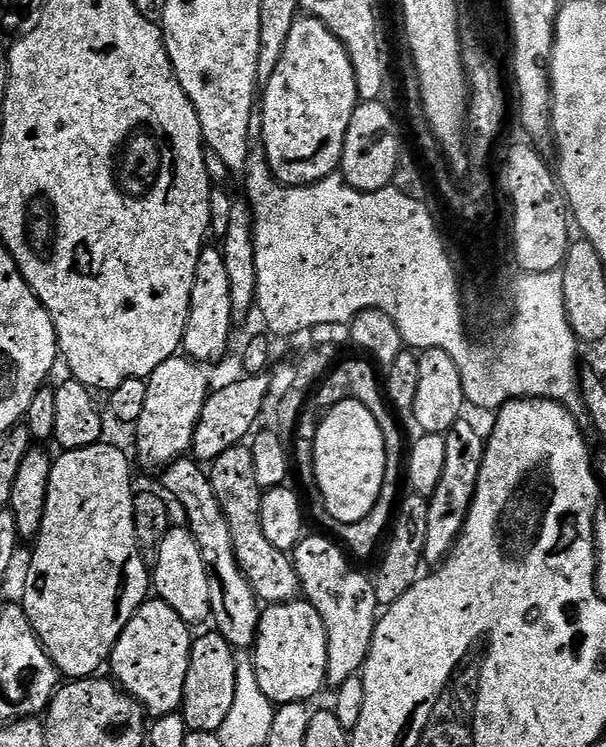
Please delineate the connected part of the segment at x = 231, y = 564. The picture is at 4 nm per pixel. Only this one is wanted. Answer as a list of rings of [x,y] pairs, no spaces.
[[[188,456],[181,457],[169,465],[161,476],[165,488],[163,491],[185,507],[188,515],[187,528],[202,552],[207,582],[210,584],[211,617],[213,622],[216,622],[215,629],[235,649],[249,649],[255,643],[262,610],[260,602],[256,599],[256,592],[250,587],[248,579],[237,564],[233,535],[230,534],[229,522],[222,513],[217,495],[214,494],[211,477],[195,459]]]

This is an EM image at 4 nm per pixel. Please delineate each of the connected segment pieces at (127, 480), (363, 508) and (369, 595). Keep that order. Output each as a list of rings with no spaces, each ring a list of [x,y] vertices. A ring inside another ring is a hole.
[[[101,442],[91,444],[78,450],[69,452],[61,451],[52,462],[50,470],[49,490],[45,500],[45,514],[42,518],[40,533],[34,540],[36,549],[32,552],[32,561],[28,564],[28,577],[24,580],[24,600],[22,607],[28,616],[30,626],[34,634],[40,639],[40,645],[44,647],[44,652],[54,662],[56,671],[61,677],[69,681],[92,678],[97,675],[100,667],[109,663],[114,646],[118,638],[126,630],[126,626],[132,620],[144,601],[150,596],[150,568],[144,565],[144,560],[140,557],[141,549],[136,543],[136,531],[134,530],[134,487],[132,488],[132,468],[128,465],[128,456],[120,448],[115,448],[112,444]]]
[[[350,399],[333,404],[316,427],[312,453],[316,471],[314,484],[320,487],[322,507],[343,524],[362,522],[362,518],[374,510],[386,478],[386,442],[378,422],[374,422],[371,408]]]
[[[305,535],[290,555],[300,579],[303,599],[313,604],[318,614],[322,614],[328,639],[327,683],[338,689],[351,676],[357,675],[368,661],[378,619],[378,605],[375,583],[369,577],[367,580],[358,569],[352,568],[353,561],[335,539],[324,536]]]

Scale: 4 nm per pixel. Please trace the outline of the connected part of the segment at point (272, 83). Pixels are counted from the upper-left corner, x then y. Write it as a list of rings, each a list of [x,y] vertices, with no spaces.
[[[307,14],[297,15],[294,26],[290,26],[290,38],[286,38],[286,46],[282,50],[282,58],[271,69],[268,76],[268,85],[262,88],[262,104],[264,100],[264,121],[259,121],[258,132],[264,135],[262,147],[267,159],[269,168],[272,169],[272,175],[281,185],[299,186],[301,184],[317,184],[318,181],[324,180],[327,176],[333,175],[339,169],[340,159],[344,153],[344,143],[346,142],[346,130],[350,126],[350,118],[354,114],[358,103],[358,93],[356,91],[356,75],[354,66],[350,60],[350,54],[344,49],[342,41],[336,37],[333,32],[320,20],[315,20],[313,16]]]

